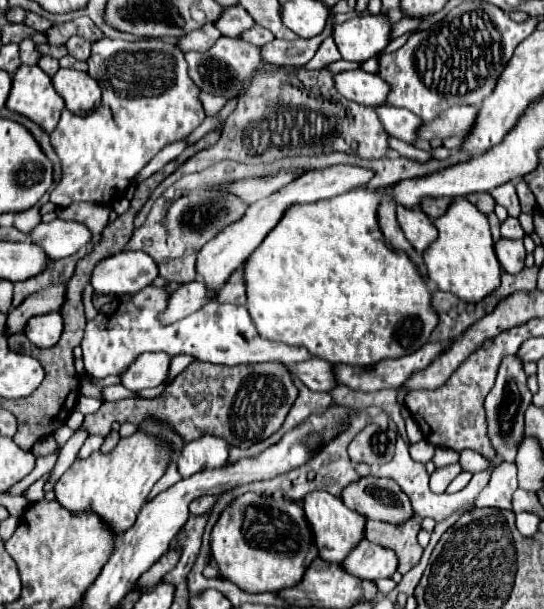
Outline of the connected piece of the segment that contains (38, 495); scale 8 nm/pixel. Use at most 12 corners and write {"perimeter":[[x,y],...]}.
{"perimeter":[[50,472],[25,489],[23,497],[37,502],[45,497],[44,485]]}

